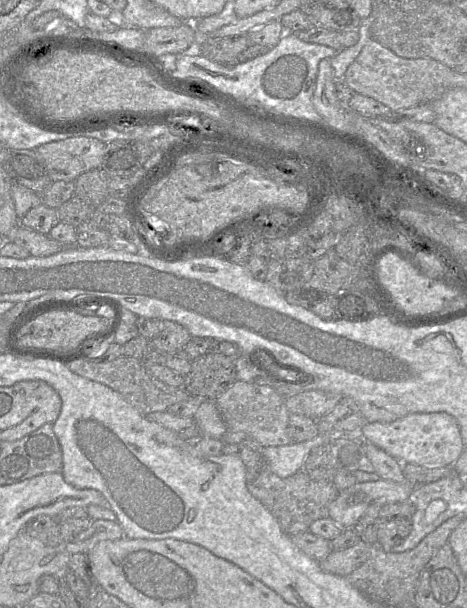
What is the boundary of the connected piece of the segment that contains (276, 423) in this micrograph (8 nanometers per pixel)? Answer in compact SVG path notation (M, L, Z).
M236 380L214 402L228 430L248 433L263 447L284 446L291 443L288 436L290 412L285 398L273 387Z

